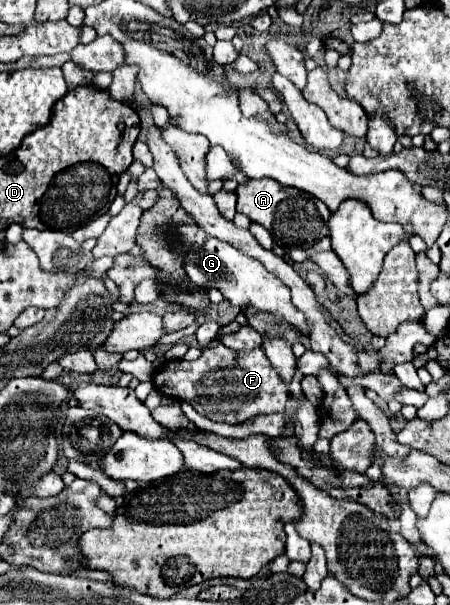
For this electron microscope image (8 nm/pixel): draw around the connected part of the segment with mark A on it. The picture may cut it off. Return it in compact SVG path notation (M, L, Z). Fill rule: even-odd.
M263 178L263 180L249 180L245 184L239 184L237 198L239 198L237 212L265 226L273 234L275 244L287 250L289 248L311 248L321 238L321 228L323 228L323 236L329 236L327 220L331 212L319 198L313 198L307 192L301 192L297 188L285 188L275 180ZM287 206L289 206L289 214L287 214Z

